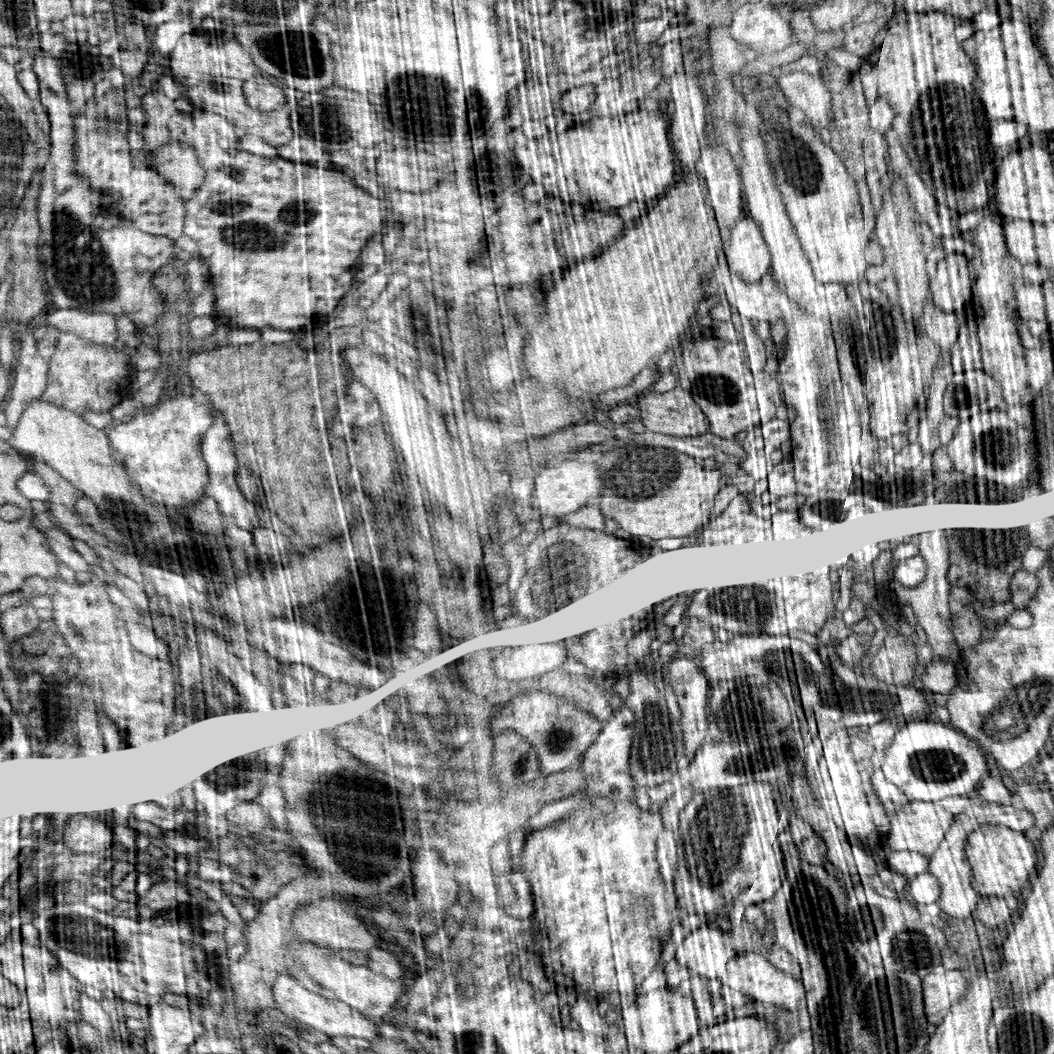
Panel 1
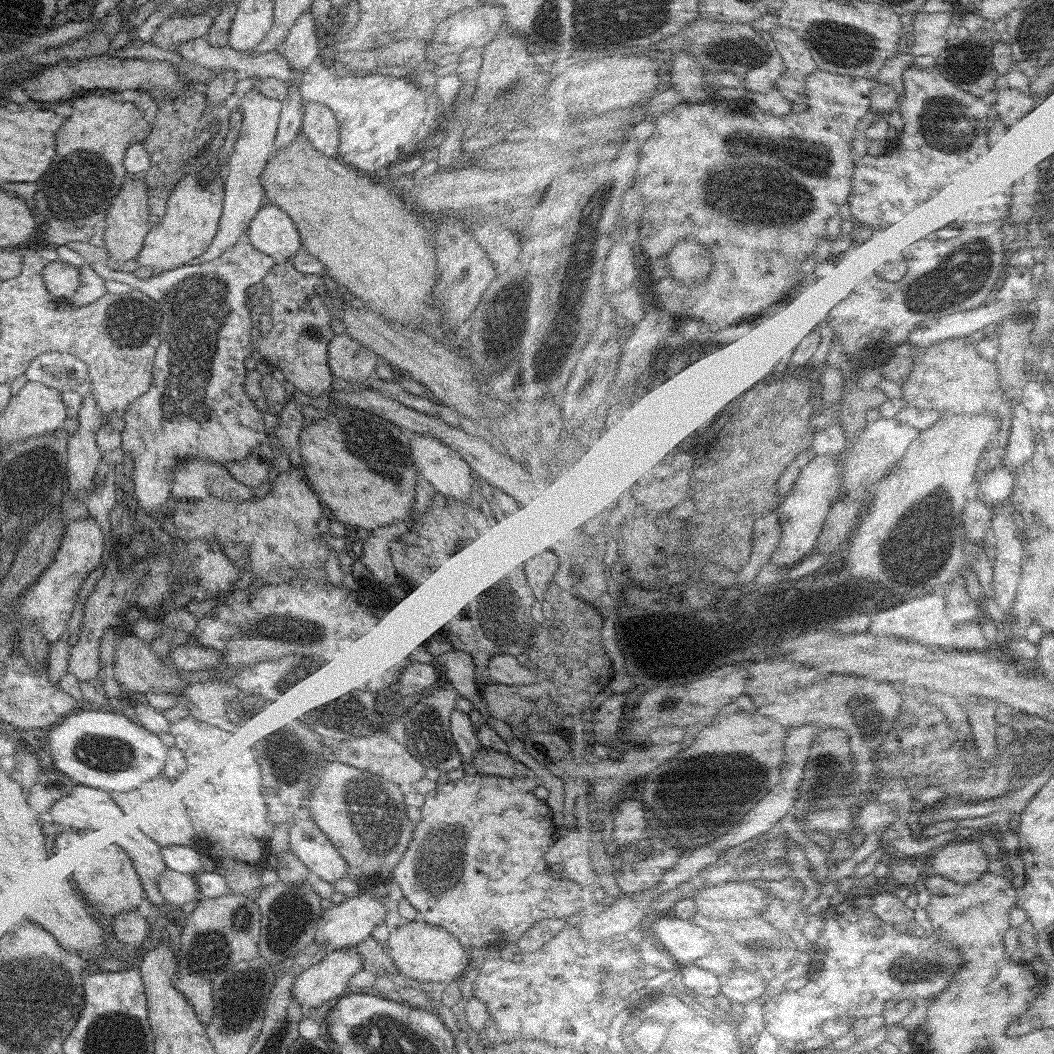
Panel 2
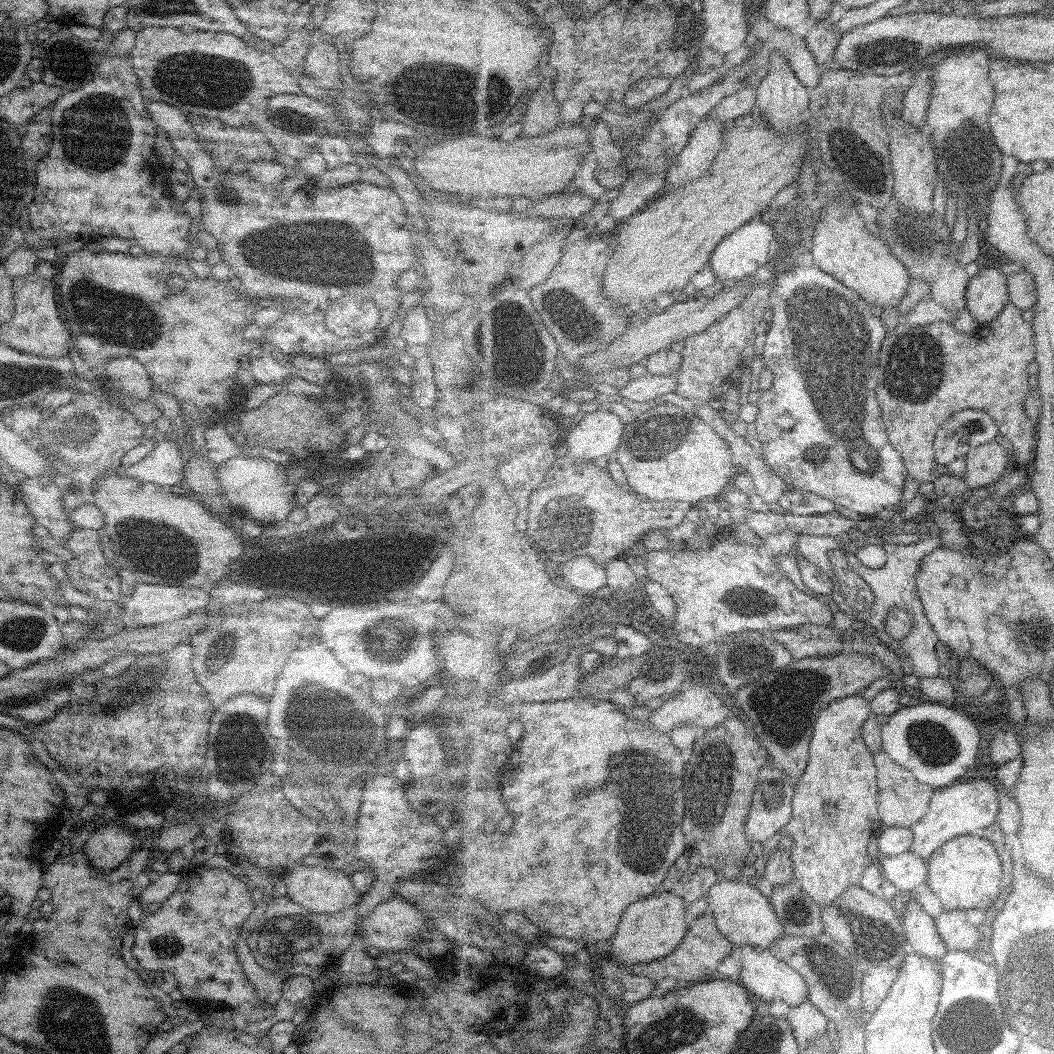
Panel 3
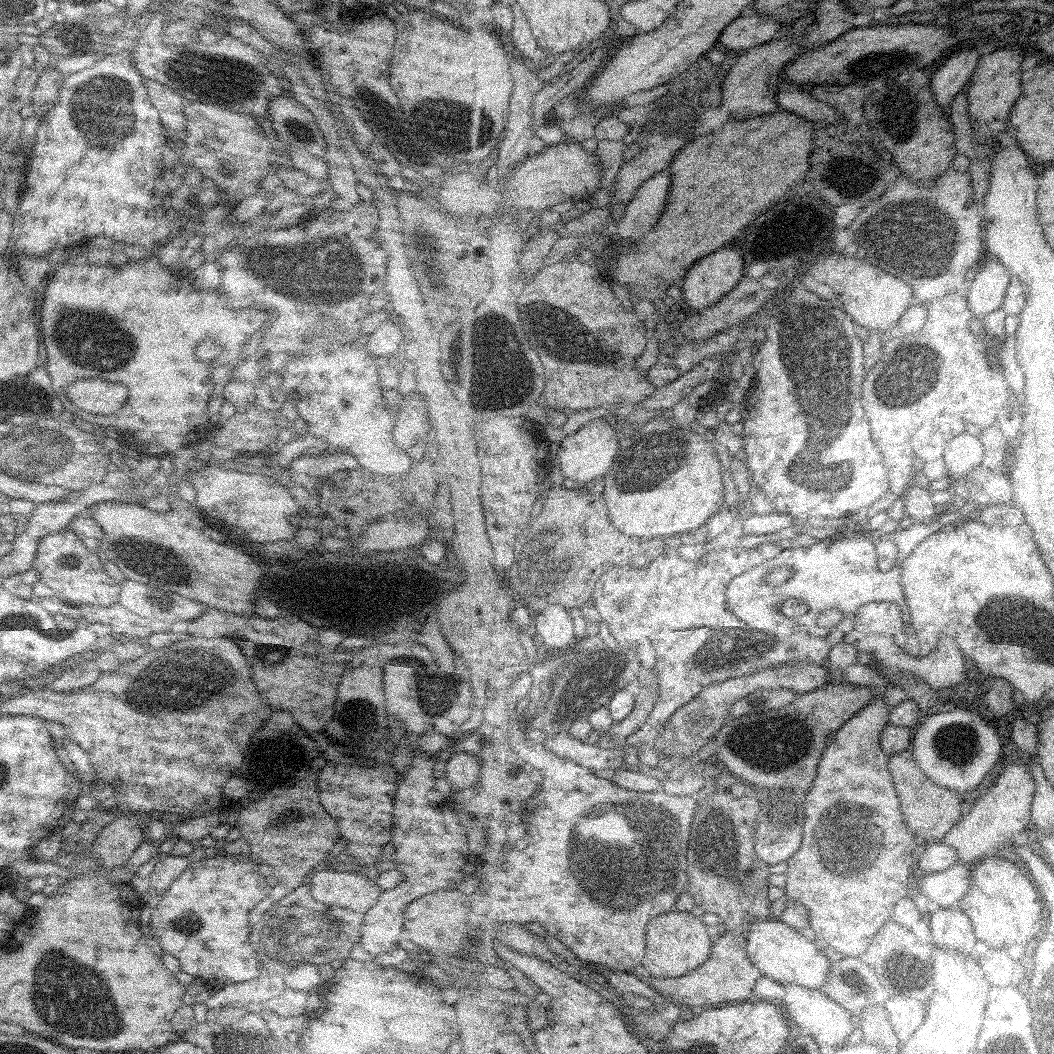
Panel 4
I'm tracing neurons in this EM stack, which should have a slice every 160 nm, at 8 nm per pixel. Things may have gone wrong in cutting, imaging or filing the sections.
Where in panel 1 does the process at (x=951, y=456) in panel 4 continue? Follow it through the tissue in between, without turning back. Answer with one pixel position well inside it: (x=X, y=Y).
(x=991, y=444)

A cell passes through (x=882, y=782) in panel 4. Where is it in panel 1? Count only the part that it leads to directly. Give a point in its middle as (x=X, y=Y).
(x=849, y=795)

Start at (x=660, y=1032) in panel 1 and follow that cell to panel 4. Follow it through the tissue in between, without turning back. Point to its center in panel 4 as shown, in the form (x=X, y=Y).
(x=679, y=942)

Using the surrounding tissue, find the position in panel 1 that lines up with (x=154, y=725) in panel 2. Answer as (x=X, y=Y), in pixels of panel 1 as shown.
(x=883, y=730)

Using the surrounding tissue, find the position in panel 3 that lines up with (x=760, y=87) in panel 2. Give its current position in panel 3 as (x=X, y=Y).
(x=294, y=153)

